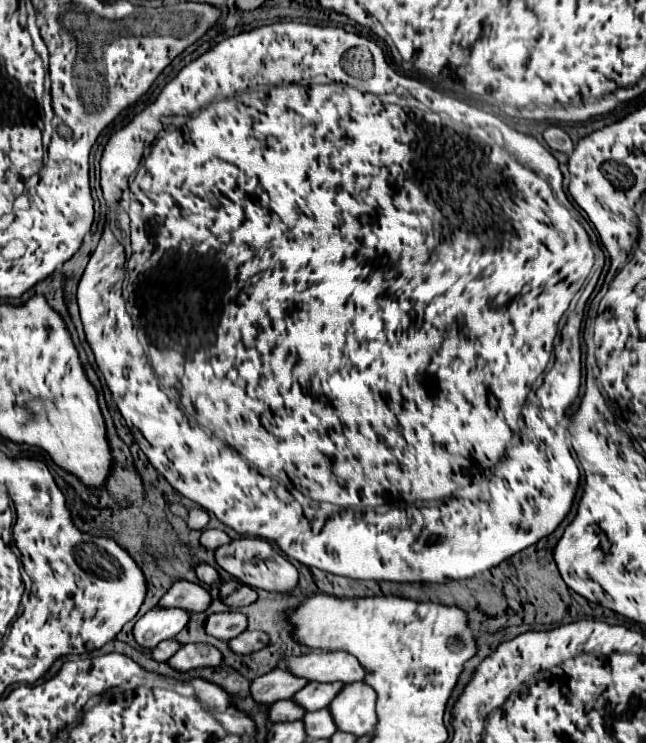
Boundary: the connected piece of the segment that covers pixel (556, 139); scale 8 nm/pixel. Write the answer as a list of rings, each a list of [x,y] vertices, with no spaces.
[[[551,125],[551,127],[545,129],[543,137],[545,137],[547,145],[549,145],[553,151],[563,151],[563,153],[567,153],[567,155],[573,153],[573,141],[571,141],[571,137],[569,137],[563,129]]]

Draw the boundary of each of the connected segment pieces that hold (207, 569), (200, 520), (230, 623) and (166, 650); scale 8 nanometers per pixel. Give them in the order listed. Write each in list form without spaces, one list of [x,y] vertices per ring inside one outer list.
[[[203,563],[195,567],[195,575],[197,575],[197,579],[199,579],[201,583],[207,583],[207,585],[219,581],[219,573],[217,573],[211,565],[203,565]]]
[[[191,509],[189,511],[189,517],[187,517],[187,525],[191,527],[191,529],[205,529],[207,527],[207,523],[209,523],[209,515],[203,511],[203,509]]]
[[[239,611],[213,613],[205,621],[205,633],[221,641],[229,641],[239,633],[243,633],[245,629],[247,629],[247,617]]]
[[[167,639],[167,641],[161,641],[153,651],[151,651],[151,659],[155,661],[167,661],[169,657],[173,657],[173,653],[179,649],[179,643],[173,641],[173,639]]]

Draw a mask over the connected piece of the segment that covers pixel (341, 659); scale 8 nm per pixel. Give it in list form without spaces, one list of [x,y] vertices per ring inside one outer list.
[[[313,651],[287,661],[285,667],[295,677],[319,683],[333,683],[333,681],[353,683],[353,681],[363,681],[365,677],[365,669],[361,669],[361,663],[353,655],[343,651],[335,653]]]

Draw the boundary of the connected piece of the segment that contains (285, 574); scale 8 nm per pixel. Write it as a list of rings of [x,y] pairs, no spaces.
[[[243,537],[243,539],[233,539],[227,545],[217,547],[215,551],[215,563],[225,569],[229,575],[239,579],[241,583],[265,591],[289,591],[297,585],[297,569],[281,555],[273,545],[269,545],[263,539],[255,537]]]

